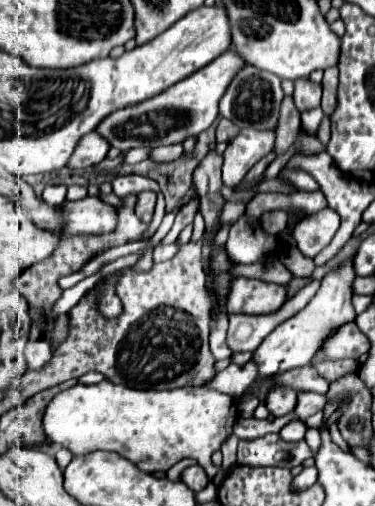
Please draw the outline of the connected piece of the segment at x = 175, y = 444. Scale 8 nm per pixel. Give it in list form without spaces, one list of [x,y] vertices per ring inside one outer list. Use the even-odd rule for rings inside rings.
[[[104,380],[94,386],[76,384],[56,394],[44,412],[44,432],[50,442],[70,448],[72,454],[114,450],[144,472],[166,472],[182,458],[194,458],[212,481],[221,467],[212,466],[210,456],[232,434],[236,418],[236,400],[206,386],[136,390]]]

